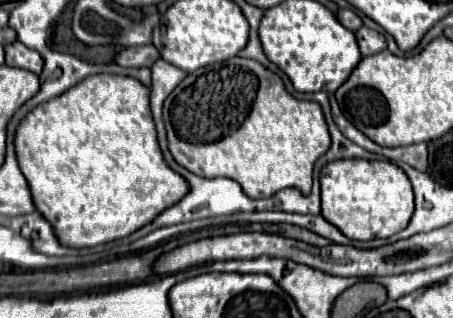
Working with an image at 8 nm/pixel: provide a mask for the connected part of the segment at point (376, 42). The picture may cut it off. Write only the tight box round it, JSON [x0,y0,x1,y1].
[354,27,386,57]

